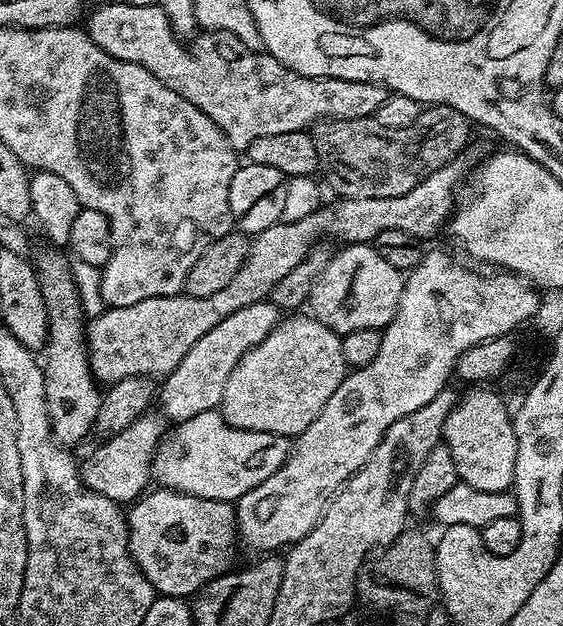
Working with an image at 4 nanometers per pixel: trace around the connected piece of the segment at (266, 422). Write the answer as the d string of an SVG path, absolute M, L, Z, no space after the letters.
M295 313L290 317L280 318L269 337L253 345L245 353L245 357L237 361L233 373L229 373L229 381L225 381L225 393L221 393L217 410L230 427L297 437L302 431L309 429L313 421L317 421L317 413L325 409L325 401L329 401L329 397L337 393L337 385L341 385L348 374L341 336L333 329L321 325L321 321L314 315Z

